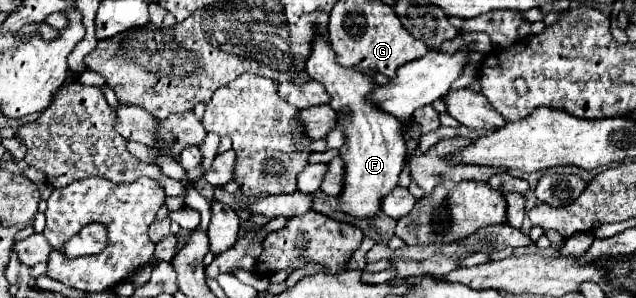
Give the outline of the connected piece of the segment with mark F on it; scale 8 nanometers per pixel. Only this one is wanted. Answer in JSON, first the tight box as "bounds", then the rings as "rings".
{"bounds":[306,38,406,218],"rings":[[[322,38],[314,40],[314,50],[306,62],[306,72],[312,80],[324,84],[330,94],[330,106],[334,110],[348,108],[350,118],[344,120],[346,144],[340,148],[340,158],[344,160],[344,188],[340,192],[340,210],[354,218],[376,218],[380,212],[380,202],[398,186],[398,176],[406,162],[406,142],[402,138],[402,124],[390,114],[376,110],[374,104],[366,100],[366,94],[376,88],[370,76],[360,74],[354,68],[344,68],[336,64],[334,50]]]}

